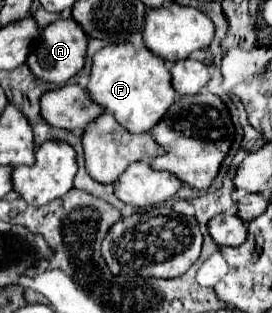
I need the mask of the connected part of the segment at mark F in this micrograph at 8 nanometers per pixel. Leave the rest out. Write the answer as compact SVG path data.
M111 43L93 55L91 75L87 83L89 99L109 111L121 127L131 133L147 133L165 115L175 101L171 87L171 73L165 61L147 51L147 47L133 47L131 43Z

